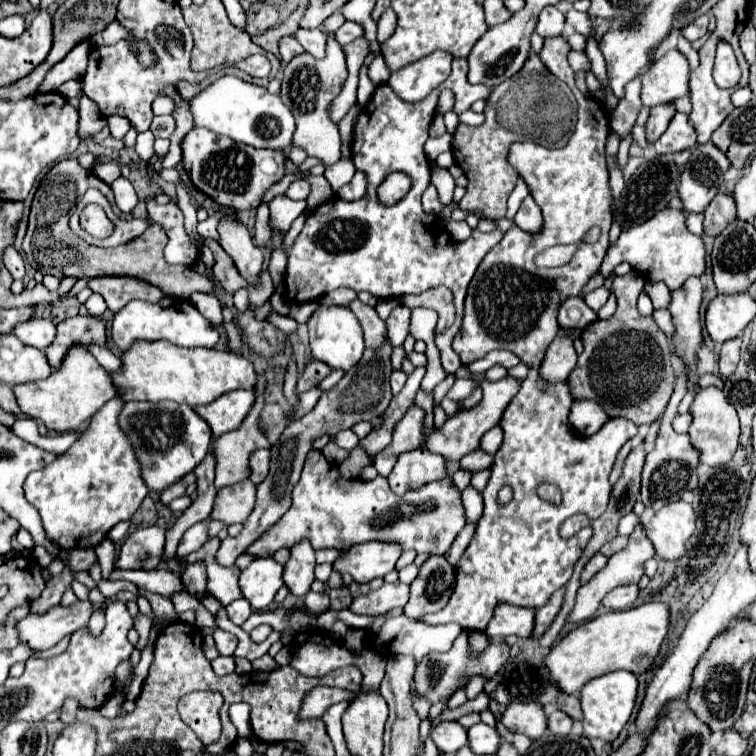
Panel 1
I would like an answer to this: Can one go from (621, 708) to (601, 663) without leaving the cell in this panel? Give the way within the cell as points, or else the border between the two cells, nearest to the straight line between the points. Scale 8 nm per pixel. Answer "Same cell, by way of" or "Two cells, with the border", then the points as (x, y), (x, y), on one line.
Two cells, with the border (579, 694), (580, 690), (587, 683), (607, 675), (607, 673), (625, 670), (637, 676)

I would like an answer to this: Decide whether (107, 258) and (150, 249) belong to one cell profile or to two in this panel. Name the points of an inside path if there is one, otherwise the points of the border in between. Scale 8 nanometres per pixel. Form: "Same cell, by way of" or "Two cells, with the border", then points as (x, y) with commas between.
Same cell, by way of (128, 258)

